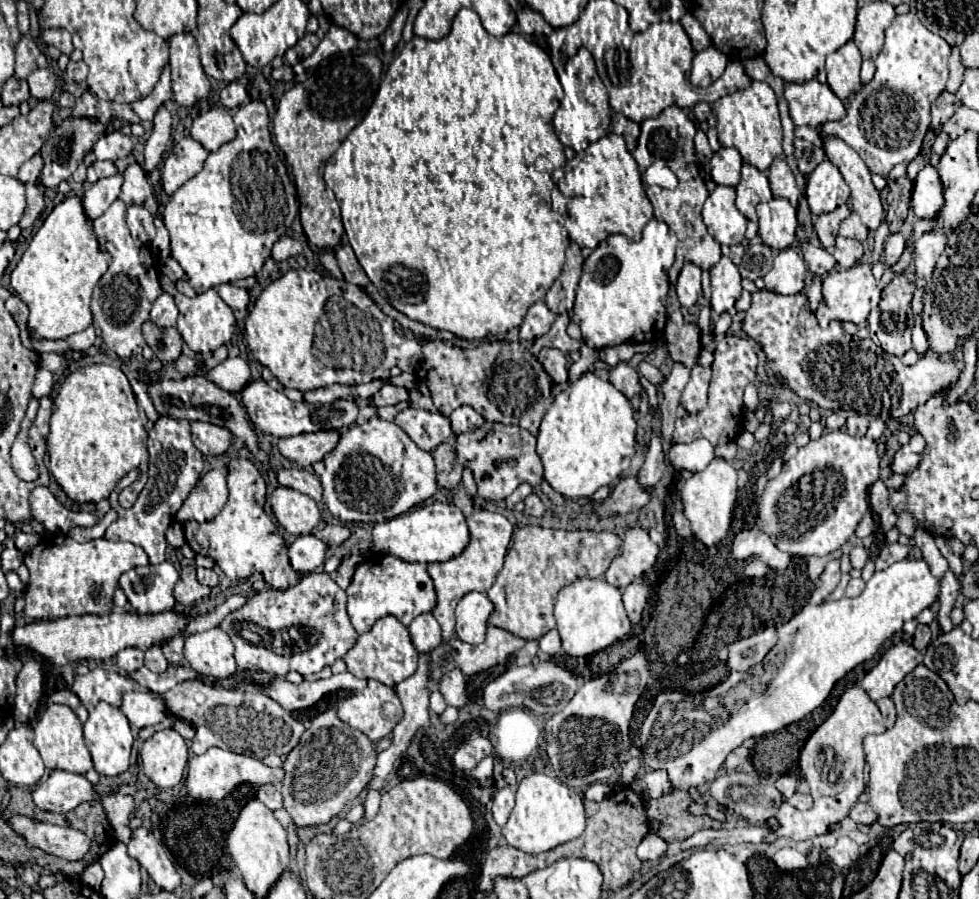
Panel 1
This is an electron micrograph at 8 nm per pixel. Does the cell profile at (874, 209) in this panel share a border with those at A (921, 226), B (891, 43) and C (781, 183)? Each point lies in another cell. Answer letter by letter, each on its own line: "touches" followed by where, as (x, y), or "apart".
A: apart
B: touches (851, 148)
C: apart

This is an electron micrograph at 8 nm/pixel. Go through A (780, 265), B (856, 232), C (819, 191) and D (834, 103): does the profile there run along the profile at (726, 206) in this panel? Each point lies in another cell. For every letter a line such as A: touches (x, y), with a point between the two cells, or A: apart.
A: apart
B: apart
C: apart
D: apart

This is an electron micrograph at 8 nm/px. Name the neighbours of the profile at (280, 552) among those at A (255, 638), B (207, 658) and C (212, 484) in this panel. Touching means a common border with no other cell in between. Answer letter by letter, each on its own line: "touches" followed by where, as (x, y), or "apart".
A: touches (283, 588)
B: apart
C: touches (226, 499)

